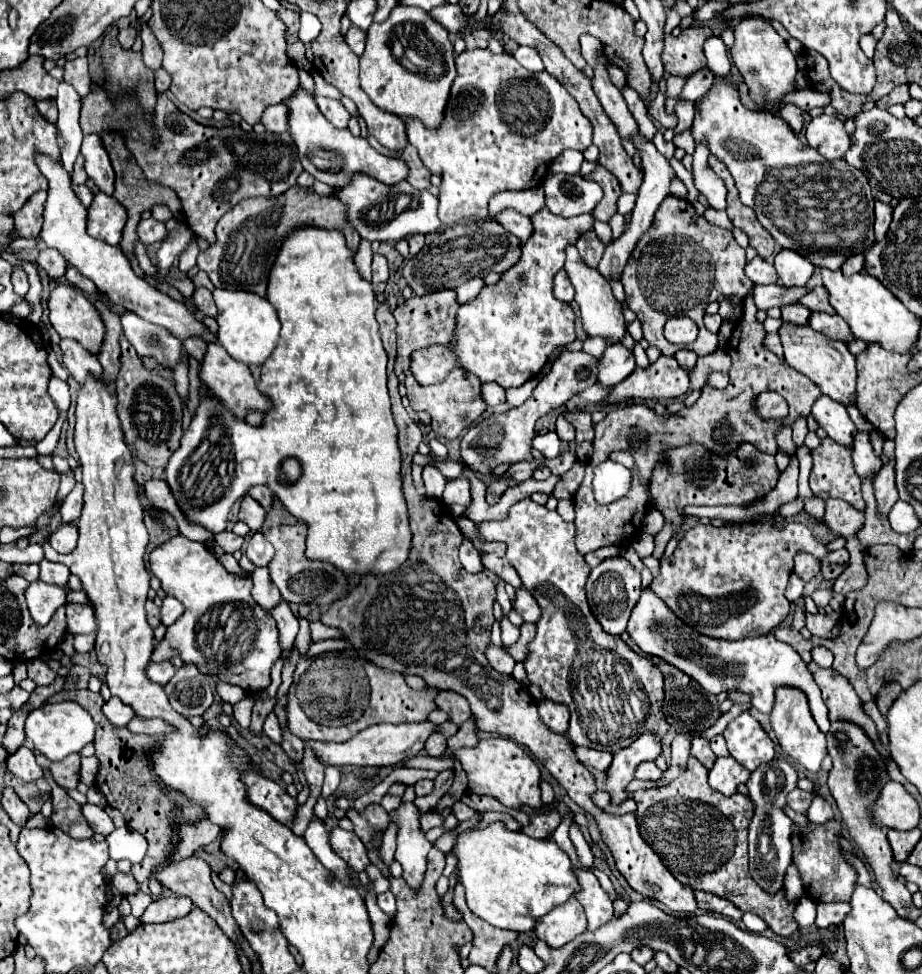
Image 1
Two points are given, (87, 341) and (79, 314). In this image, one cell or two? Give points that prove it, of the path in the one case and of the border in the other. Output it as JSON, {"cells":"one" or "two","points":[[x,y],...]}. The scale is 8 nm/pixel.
{"cells":"one","points":[[80,328]]}

